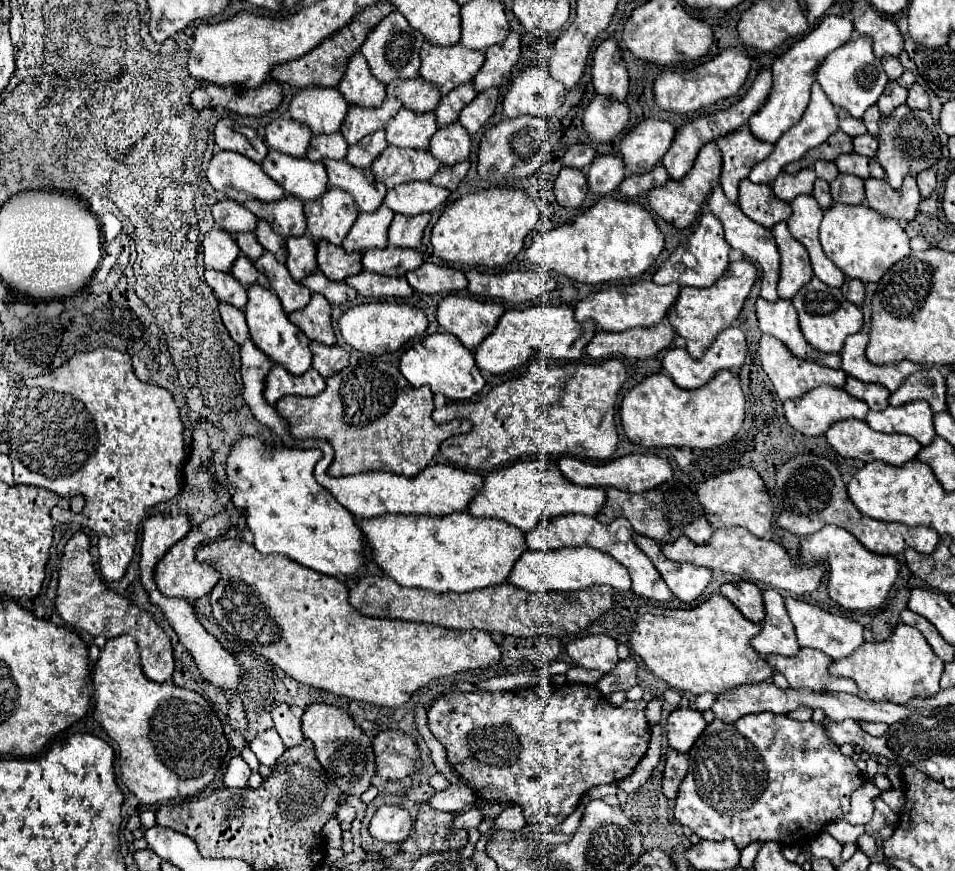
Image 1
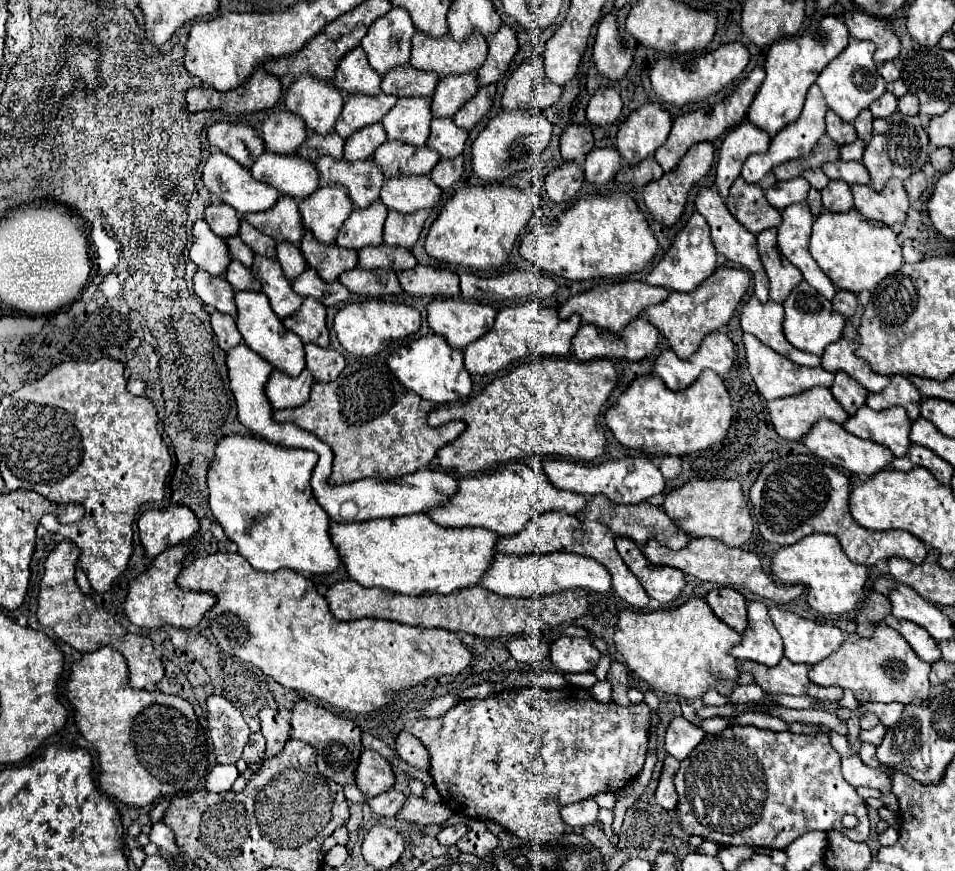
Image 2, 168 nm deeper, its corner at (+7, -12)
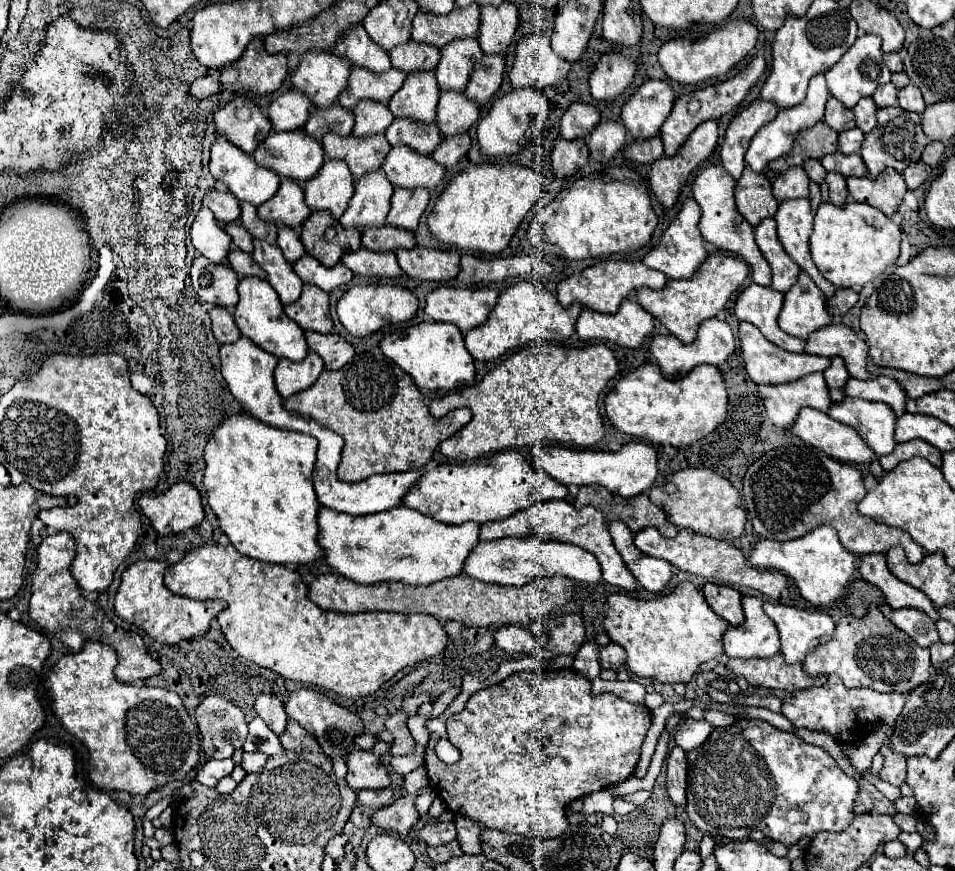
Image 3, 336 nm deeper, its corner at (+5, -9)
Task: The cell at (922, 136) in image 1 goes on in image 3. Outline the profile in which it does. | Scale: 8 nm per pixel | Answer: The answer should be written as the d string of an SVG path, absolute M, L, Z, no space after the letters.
M884 107L878 109L878 125L866 135L860 155L868 167L868 175L874 179L878 173L882 173L886 167L896 169L898 173L904 171L914 161L920 161L920 155L926 147L928 139L920 127L920 115L912 111L904 111L902 107Z

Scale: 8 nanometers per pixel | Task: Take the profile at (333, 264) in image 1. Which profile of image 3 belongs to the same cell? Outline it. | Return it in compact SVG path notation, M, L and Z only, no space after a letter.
M314 211L304 221L300 239L312 257L326 267L334 267L342 259L342 253L356 251L360 245L360 231L342 227L330 211Z

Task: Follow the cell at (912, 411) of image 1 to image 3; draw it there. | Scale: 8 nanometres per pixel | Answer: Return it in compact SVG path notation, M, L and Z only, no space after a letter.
M844 397L840 403L832 403L826 413L832 419L856 429L876 455L890 455L890 451L894 451L896 415L884 403Z

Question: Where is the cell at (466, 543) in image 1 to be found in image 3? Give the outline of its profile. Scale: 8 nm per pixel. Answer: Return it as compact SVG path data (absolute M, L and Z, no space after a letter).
M404 505L364 517L320 507L318 543L326 563L356 583L374 585L382 581L402 581L408 585L430 585L462 573L464 559L478 543L478 525L472 521L442 525Z

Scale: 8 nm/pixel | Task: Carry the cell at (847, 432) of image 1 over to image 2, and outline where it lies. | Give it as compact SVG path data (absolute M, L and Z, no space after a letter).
M820 420L806 436L804 436L804 446L820 456L822 460L830 462L832 466L836 468L842 468L842 470L848 470L852 474L864 474L864 476L872 476L884 468L890 466L890 462L894 460L894 454L888 452L886 446L882 444L876 444L872 440L860 440L852 434L848 434L840 424L834 424L834 422L828 422L828 420Z

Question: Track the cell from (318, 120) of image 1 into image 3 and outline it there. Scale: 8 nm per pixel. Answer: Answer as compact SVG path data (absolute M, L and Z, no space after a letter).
M312 49L300 59L298 69L292 75L292 85L304 91L316 107L330 107L340 91L348 83L352 63L346 57L338 57L332 51Z

